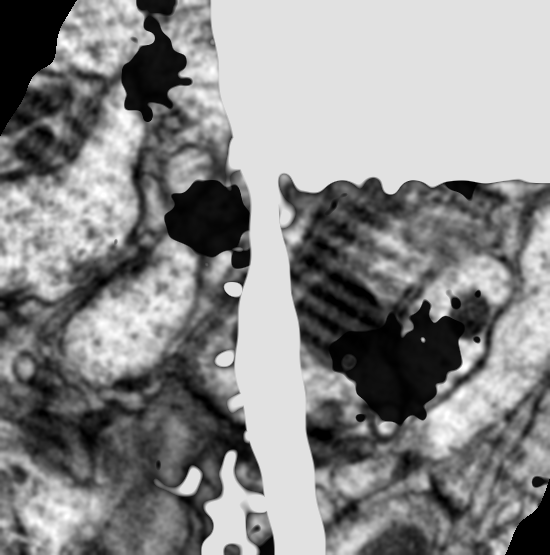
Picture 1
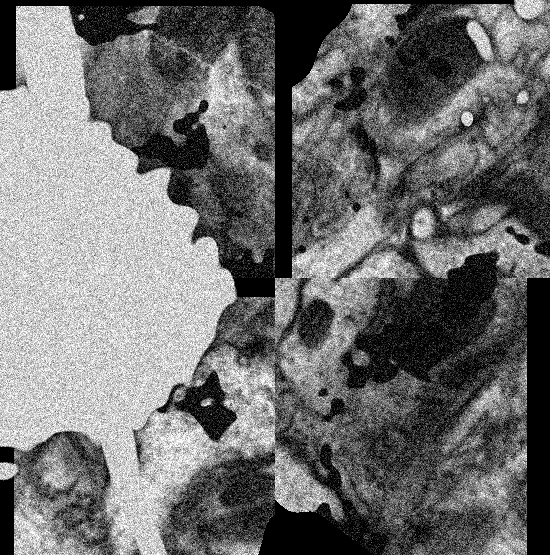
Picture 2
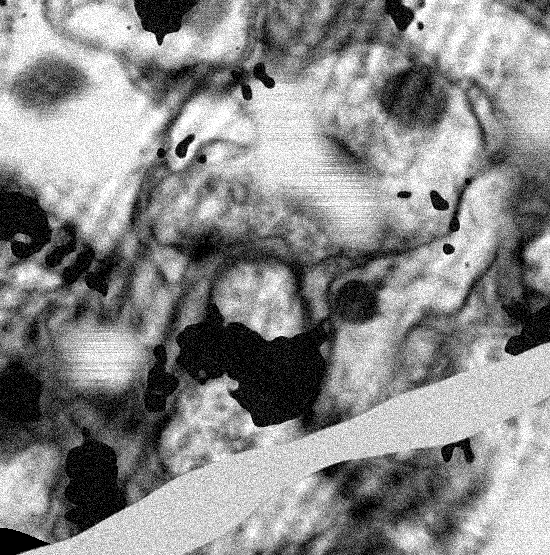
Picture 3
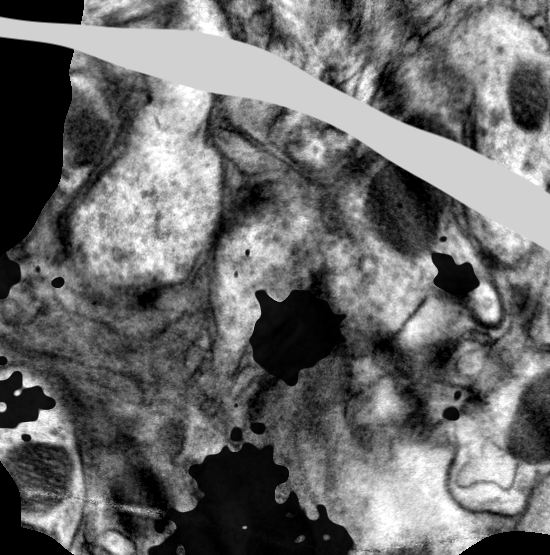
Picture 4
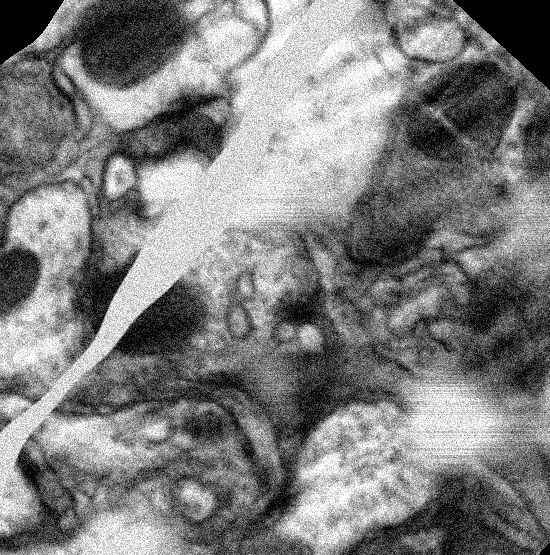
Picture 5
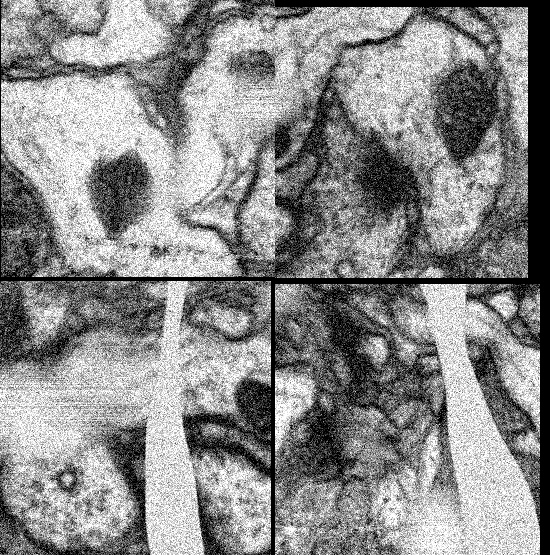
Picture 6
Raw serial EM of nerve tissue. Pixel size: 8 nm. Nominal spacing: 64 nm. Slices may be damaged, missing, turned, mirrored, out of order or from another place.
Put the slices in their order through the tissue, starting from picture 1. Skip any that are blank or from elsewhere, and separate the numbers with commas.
1, 2, 4, 5, 3, 6

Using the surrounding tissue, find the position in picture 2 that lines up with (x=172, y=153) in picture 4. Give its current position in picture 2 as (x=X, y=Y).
(x=173, y=449)

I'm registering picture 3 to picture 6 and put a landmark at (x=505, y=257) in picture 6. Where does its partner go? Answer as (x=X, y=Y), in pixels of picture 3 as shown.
(x=309, y=12)

